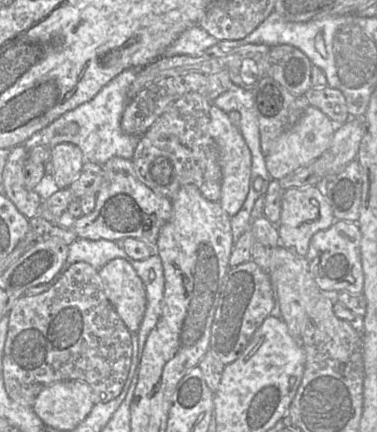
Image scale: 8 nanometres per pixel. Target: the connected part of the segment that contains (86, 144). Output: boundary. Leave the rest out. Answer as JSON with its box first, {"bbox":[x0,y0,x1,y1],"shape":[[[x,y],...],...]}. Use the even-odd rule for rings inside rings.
{"bbox":[24,68,141,164],"shape":[[[139,68],[124,70],[107,83],[90,101],[85,102],[73,110],[67,111],[51,124],[34,133],[24,143],[27,149],[44,145],[53,148],[60,143],[72,143],[80,148],[86,161],[105,164],[112,157],[131,159],[141,136],[129,135],[121,129],[121,118],[125,107],[129,103],[127,92],[136,78]],[[74,122],[78,125],[76,134],[59,134],[58,129]]]}

